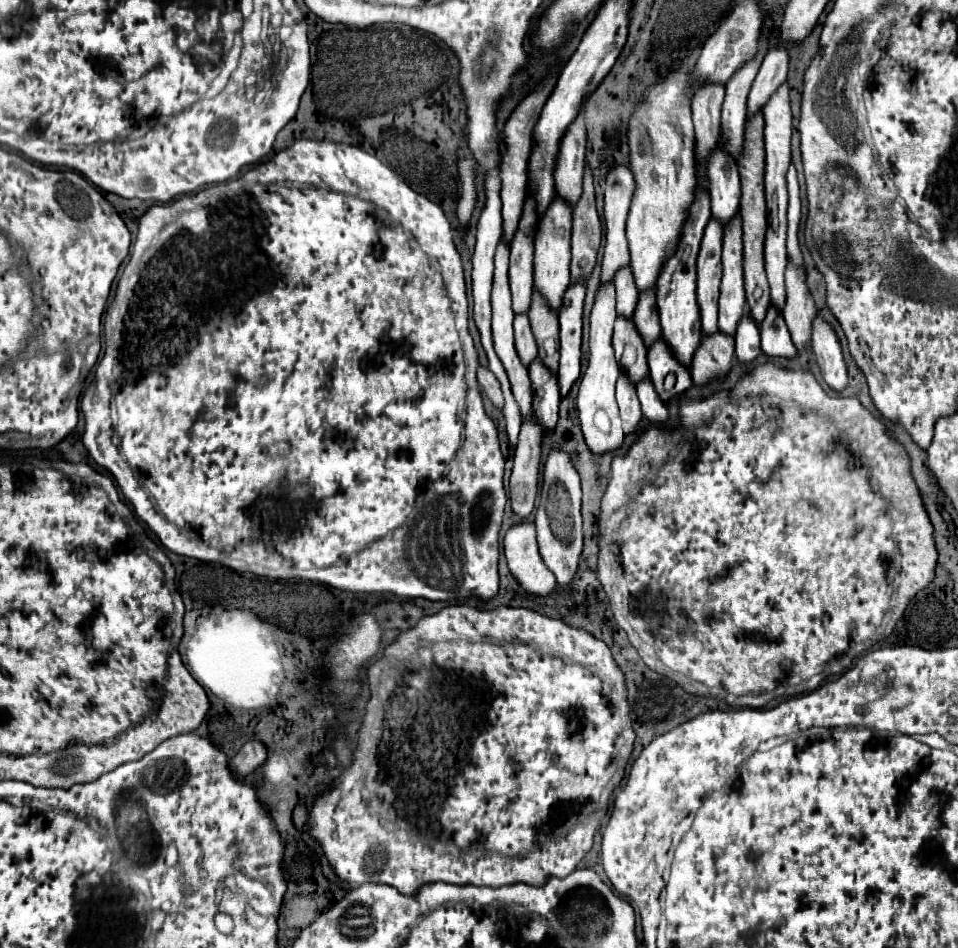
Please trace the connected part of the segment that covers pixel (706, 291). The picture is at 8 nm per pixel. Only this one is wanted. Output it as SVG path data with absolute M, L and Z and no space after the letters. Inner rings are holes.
M709 221L697 257L697 305L701 315L703 335L717 333L717 299L721 283L721 243L723 225Z

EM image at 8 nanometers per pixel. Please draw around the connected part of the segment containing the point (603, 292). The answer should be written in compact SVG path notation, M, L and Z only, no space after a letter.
M613 283L611 285L601 285L597 291L597 299L591 311L591 355L589 355L589 365L587 371L581 379L579 385L579 395L577 395L577 409L579 409L579 421L583 429L583 437L587 447L595 455L603 455L609 451L615 451L623 445L623 429L621 429L621 419L617 413L617 401L613 397L615 393L615 381L619 377L619 365L613 353L611 345L611 335L613 335L613 323L615 323L615 297L613 297Z

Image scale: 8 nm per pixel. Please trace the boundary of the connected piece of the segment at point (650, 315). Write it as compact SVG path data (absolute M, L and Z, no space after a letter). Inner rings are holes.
M645 291L643 295L639 295L639 303L633 315L637 333L641 335L645 347L651 347L659 337L661 337L661 325L659 325L659 317L657 317L657 307L655 307L655 293Z

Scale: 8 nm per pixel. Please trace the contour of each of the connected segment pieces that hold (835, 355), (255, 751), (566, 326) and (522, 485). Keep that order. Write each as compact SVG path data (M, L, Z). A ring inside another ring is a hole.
M819 315L813 321L813 353L825 383L833 391L841 393L847 387L847 367L843 361L841 345L831 325L825 323Z
M259 741L245 743L235 757L229 759L229 769L235 777L245 779L249 773L253 773L259 765L263 765L267 759L267 749Z
M569 285L563 307L559 311L561 335L561 361L559 361L559 393L565 397L581 373L581 317L583 317L585 285Z
M529 419L521 425L519 445L513 457L513 471L509 479L511 509L521 519L529 517L535 507L539 487L539 463L541 463L541 427L537 419Z

